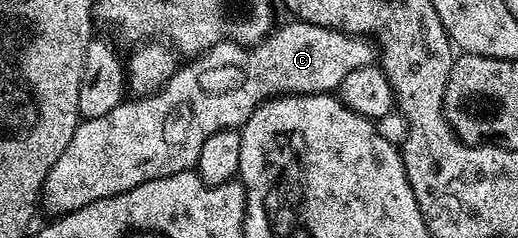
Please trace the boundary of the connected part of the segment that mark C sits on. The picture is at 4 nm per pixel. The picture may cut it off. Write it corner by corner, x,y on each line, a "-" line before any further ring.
289,21
293,22
286,26
278,25
268,37
252,48
230,41
215,44
204,54
186,61
189,63
178,68
159,92
149,94
146,98
122,100
118,106
111,108
111,112
107,112
107,116
95,116
78,122
75,136
71,136
71,144
63,148
63,156
55,160
51,172
47,172
47,180
41,186
44,209
46,206
53,216
69,214
95,200
127,192
147,180
193,170
207,136
244,126
262,102
287,94
337,92
343,80
355,69
374,65
375,46
368,37
344,34
342,30
323,28
310,22

